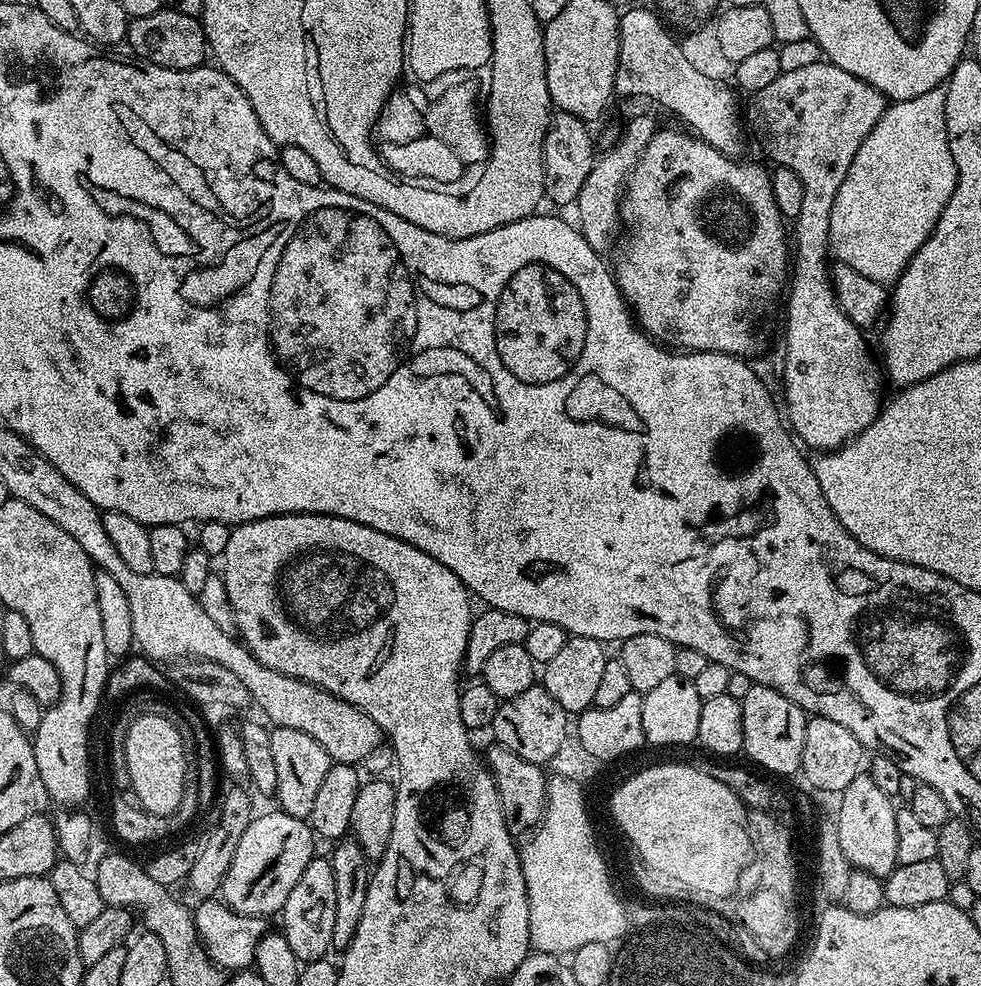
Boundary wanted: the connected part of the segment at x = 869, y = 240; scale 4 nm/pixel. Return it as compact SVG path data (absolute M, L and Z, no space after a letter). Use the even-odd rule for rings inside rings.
M944 88L926 90L918 98L898 100L885 107L882 118L866 134L866 142L858 146L850 170L834 198L834 210L830 210L830 248L835 259L846 266L854 266L858 274L874 278L874 282L891 285L904 273L904 267L926 242L934 230L950 194L956 185L956 163L950 154L950 142L946 134L946 94Z

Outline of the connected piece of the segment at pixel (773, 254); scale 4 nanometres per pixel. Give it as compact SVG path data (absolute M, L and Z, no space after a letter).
M676 128L653 131L650 142L640 152L625 183L620 202L620 219L626 228L628 224L628 241L625 242L616 264L614 263L616 285L620 287L635 323L661 345L684 352L721 352L741 358L752 358L760 348L759 324L763 322L764 315L771 310L772 300L778 299L779 296L781 299L790 280L790 240L789 237L788 240L784 237L786 221L774 202L772 178L767 167L764 169L760 164L743 164L743 159L714 150L714 146L710 146L691 131Z

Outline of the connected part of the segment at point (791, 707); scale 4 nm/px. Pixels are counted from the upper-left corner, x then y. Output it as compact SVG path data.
M752 684L749 689L740 700L744 731L743 755L748 755L757 764L757 769L765 768L760 769L765 773L777 772L780 776L799 773L808 716L797 704L790 702L790 698L778 694L778 690L770 690L770 686Z

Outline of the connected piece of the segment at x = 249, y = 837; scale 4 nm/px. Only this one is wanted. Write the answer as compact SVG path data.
M279 810L253 815L246 834L238 842L238 850L234 850L234 858L230 858L219 895L238 914L272 918L275 912L283 913L290 890L294 890L298 878L302 878L302 870L317 855L316 844L317 837L307 819Z

